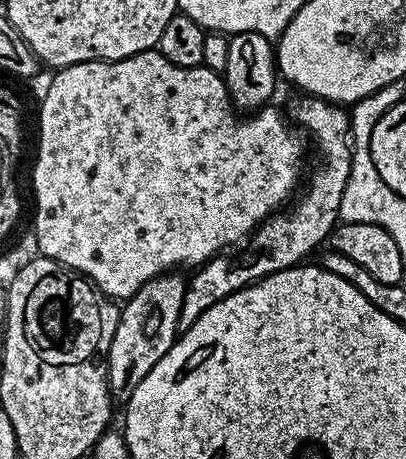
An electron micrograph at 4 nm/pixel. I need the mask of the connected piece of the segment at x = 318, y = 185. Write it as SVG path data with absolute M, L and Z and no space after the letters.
M301 97L294 105L292 122L308 138L310 135L317 146L317 164L310 175L308 172L307 182L304 184L305 192L303 187L300 194L288 204L287 209L270 215L260 224L244 244L245 252L230 267L225 257L218 257L201 264L188 276L183 295L183 309L179 309L178 332L191 329L191 325L195 325L195 321L199 321L199 317L203 317L203 313L207 313L211 305L223 301L223 297L231 297L231 293L249 287L271 273L279 273L283 269L304 264L308 260L305 258L324 239L326 242L332 236L334 227L339 223L339 201L343 201L343 188L347 186L347 177L351 173L353 149L350 143L349 117L350 112L344 106L329 103L326 99Z

